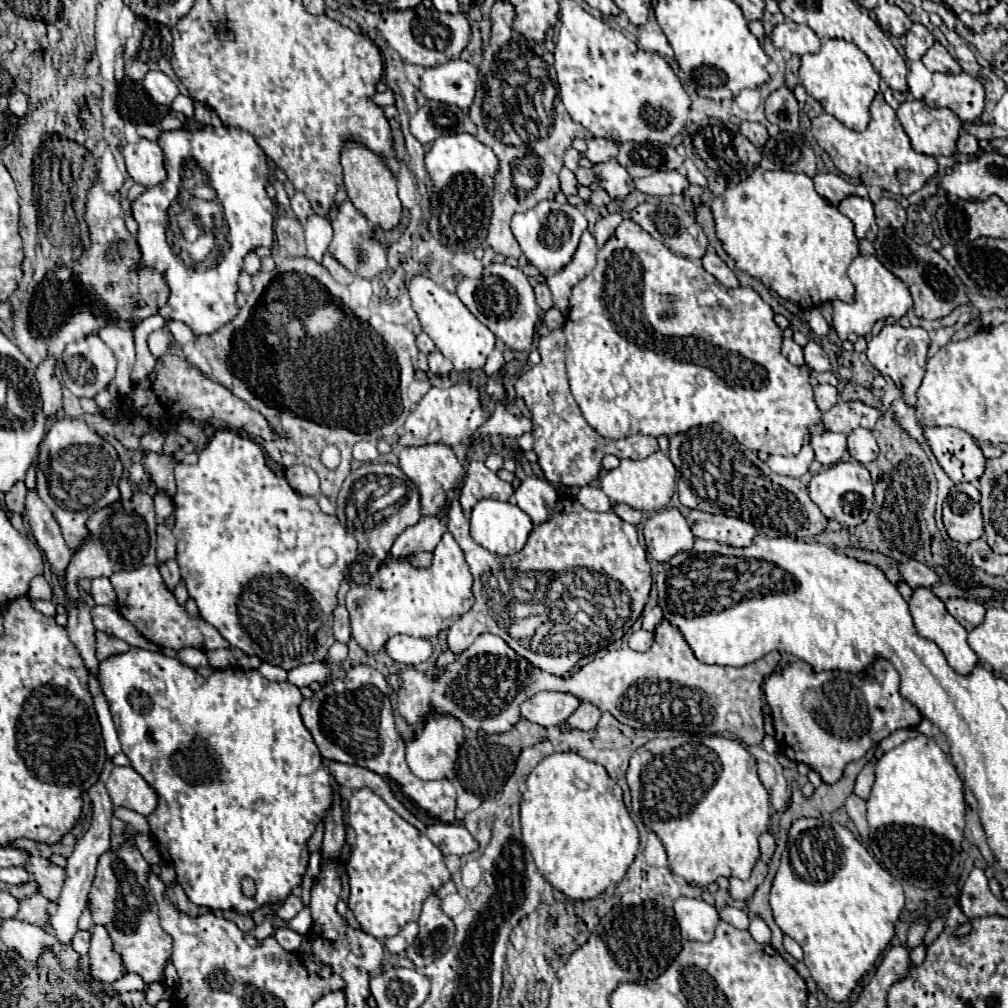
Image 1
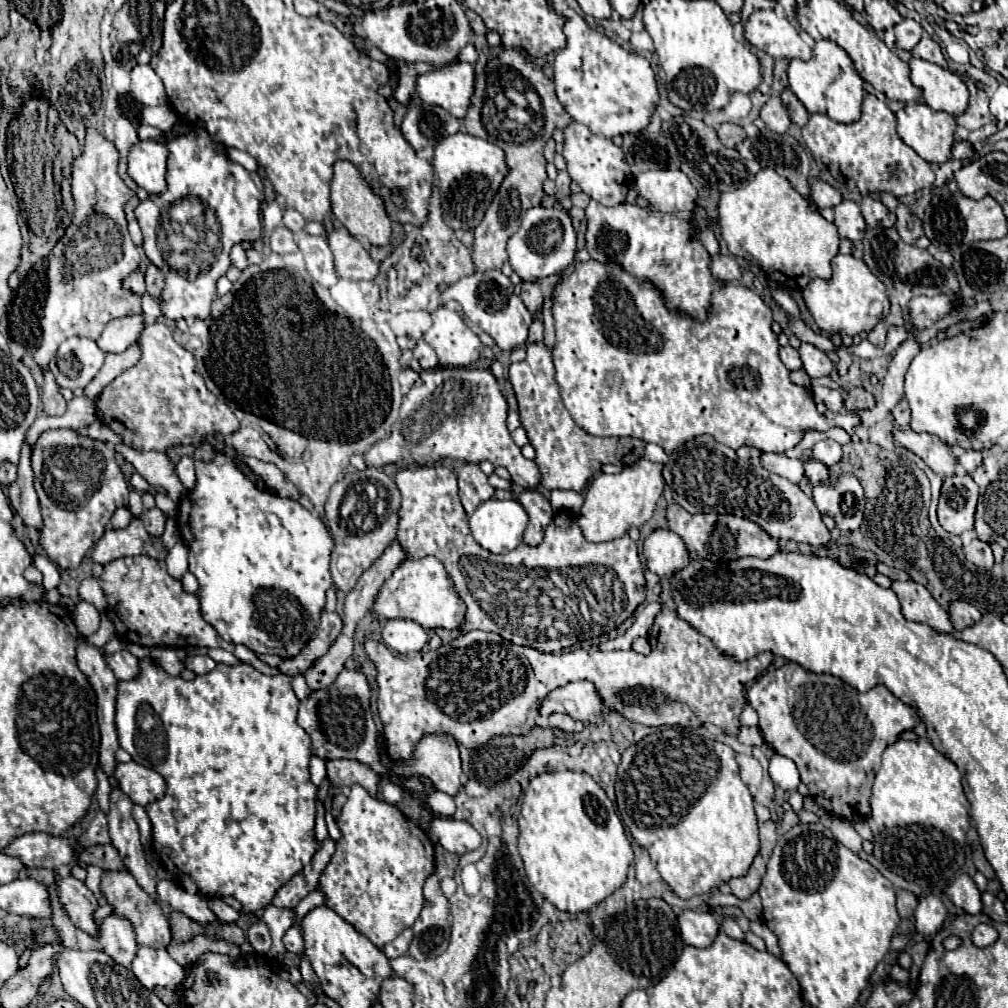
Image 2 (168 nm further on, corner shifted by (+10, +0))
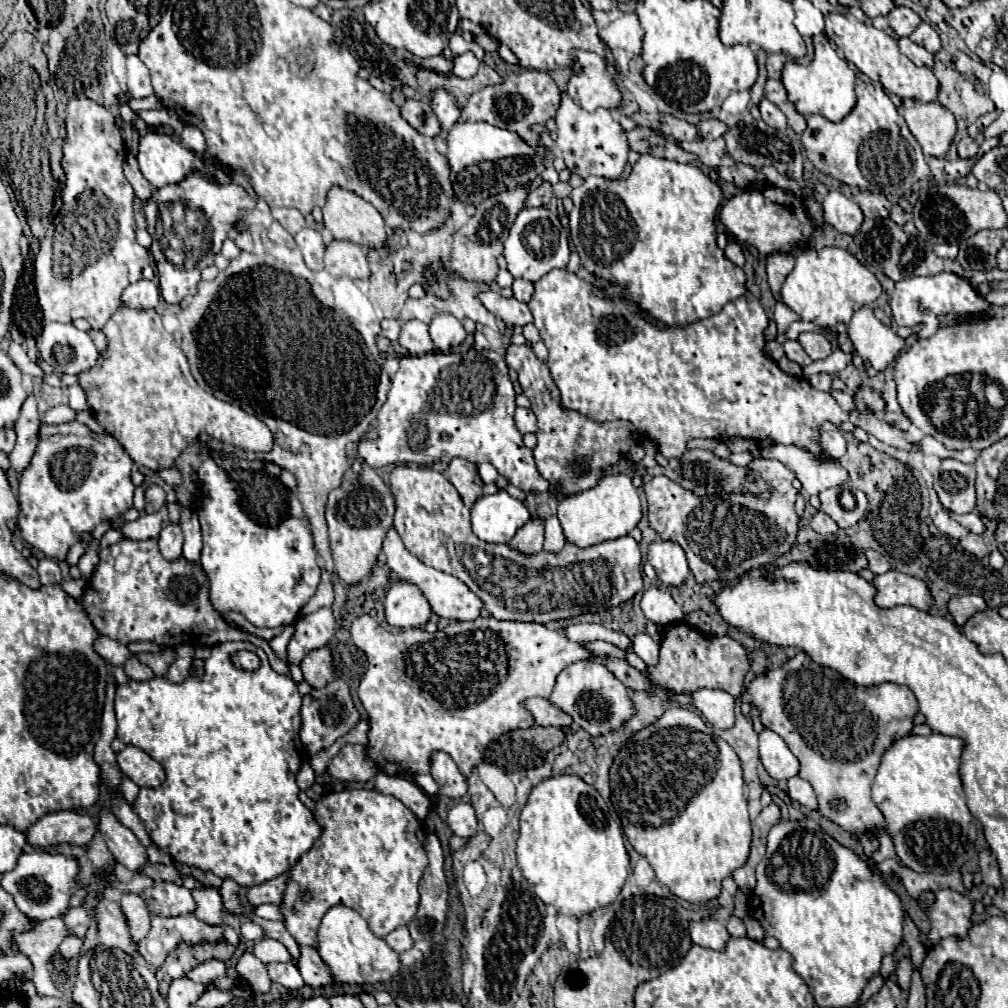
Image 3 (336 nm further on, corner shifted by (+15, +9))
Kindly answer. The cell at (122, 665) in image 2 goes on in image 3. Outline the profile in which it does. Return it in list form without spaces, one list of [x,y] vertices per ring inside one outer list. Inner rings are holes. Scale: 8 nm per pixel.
[[[132,656],[132,658],[124,664],[124,670],[126,670],[126,674],[128,674],[132,680],[140,680],[140,682],[144,682],[144,680],[156,676],[156,674],[154,674],[146,664],[138,662],[136,656]]]

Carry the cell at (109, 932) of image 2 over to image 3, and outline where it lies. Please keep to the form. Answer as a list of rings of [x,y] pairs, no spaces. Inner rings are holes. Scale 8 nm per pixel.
[[[124,894],[120,900],[122,912],[126,914],[128,926],[130,926],[130,934],[136,942],[144,940],[148,930],[150,930],[150,910],[148,904],[144,902],[144,898],[140,894]]]

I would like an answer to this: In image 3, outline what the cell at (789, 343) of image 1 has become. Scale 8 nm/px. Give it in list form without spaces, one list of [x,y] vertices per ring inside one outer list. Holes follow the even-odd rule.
[[[786,340],[786,342],[784,342],[784,352],[786,352],[786,356],[788,356],[790,360],[798,362],[800,366],[808,366],[808,364],[812,364],[812,360],[808,358],[808,354],[802,350],[802,346],[800,346],[798,342]]]

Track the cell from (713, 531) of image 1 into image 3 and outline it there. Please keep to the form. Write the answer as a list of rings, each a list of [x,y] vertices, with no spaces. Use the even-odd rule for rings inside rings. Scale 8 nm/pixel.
[[[752,460],[748,464],[748,470],[760,474],[768,484],[772,484],[772,496],[770,498],[756,498],[756,494],[722,494],[714,496],[714,502],[710,498],[700,498],[692,494],[690,490],[682,488],[680,484],[668,480],[666,476],[654,476],[650,482],[644,484],[644,492],[648,498],[648,520],[650,526],[658,532],[662,540],[676,542],[686,552],[690,572],[694,574],[698,584],[706,582],[732,582],[740,578],[740,574],[746,574],[748,570],[756,566],[770,566],[778,560],[778,556],[786,554],[796,544],[798,534],[798,516],[794,510],[794,502],[798,496],[798,490],[792,486],[794,472],[790,472],[782,462],[778,460]]]

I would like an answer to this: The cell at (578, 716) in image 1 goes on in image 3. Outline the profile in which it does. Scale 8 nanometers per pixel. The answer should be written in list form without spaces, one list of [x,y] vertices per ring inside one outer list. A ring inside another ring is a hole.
[[[530,698],[524,702],[524,708],[534,716],[536,726],[556,726],[556,728],[564,728],[572,724],[572,718],[562,712],[560,708],[552,706],[548,700],[544,698]]]

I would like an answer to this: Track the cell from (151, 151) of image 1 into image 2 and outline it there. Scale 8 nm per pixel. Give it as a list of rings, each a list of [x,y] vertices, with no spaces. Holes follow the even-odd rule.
[[[139,141],[129,151],[129,177],[147,193],[165,191],[167,147],[159,141]]]

